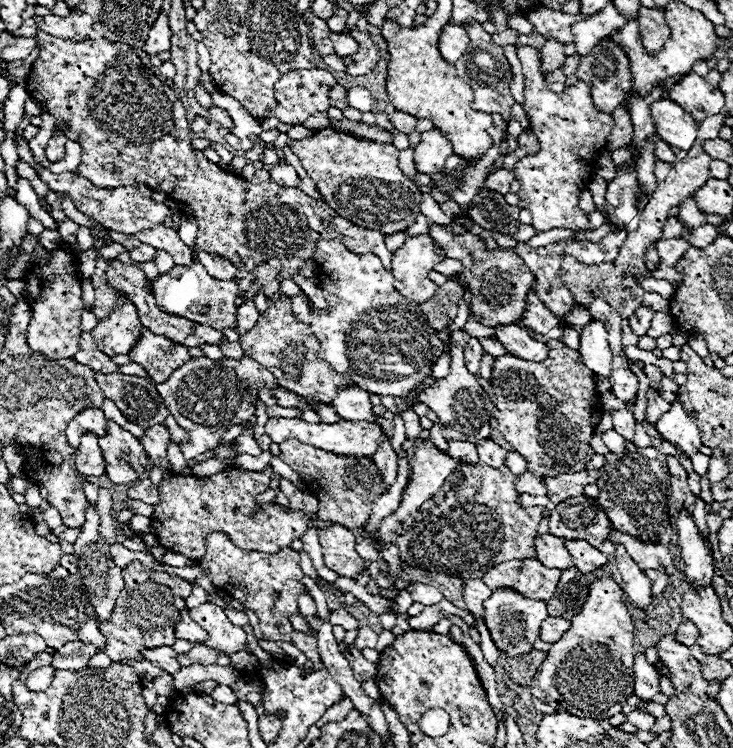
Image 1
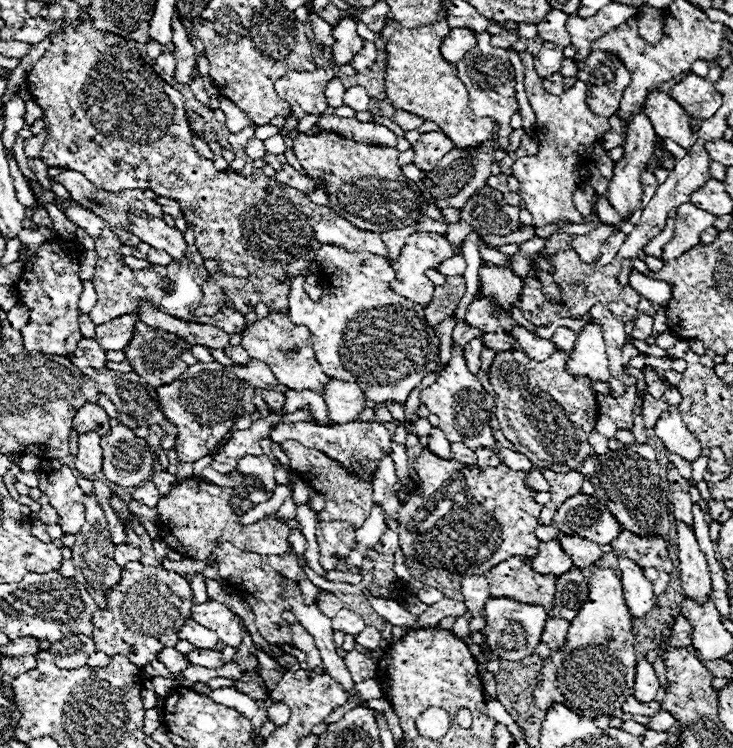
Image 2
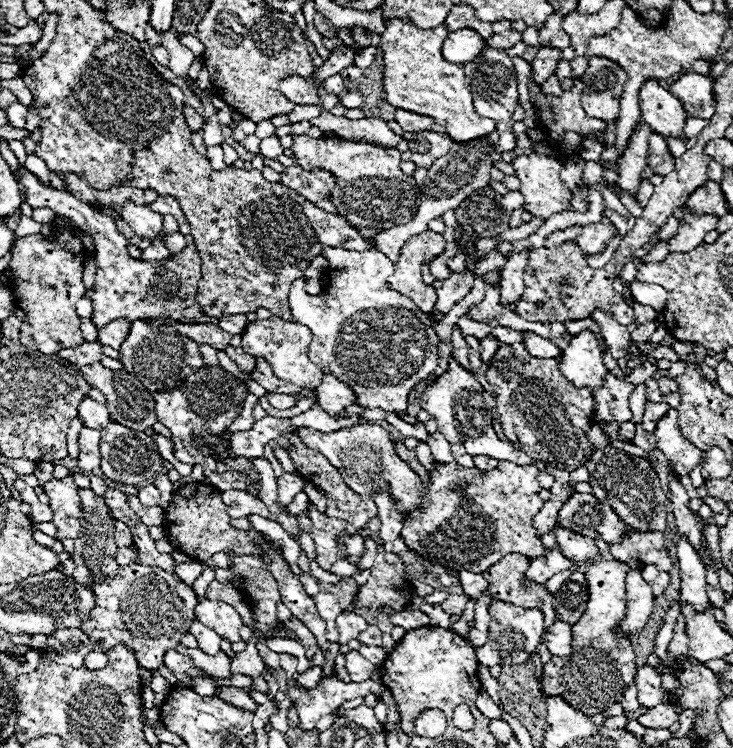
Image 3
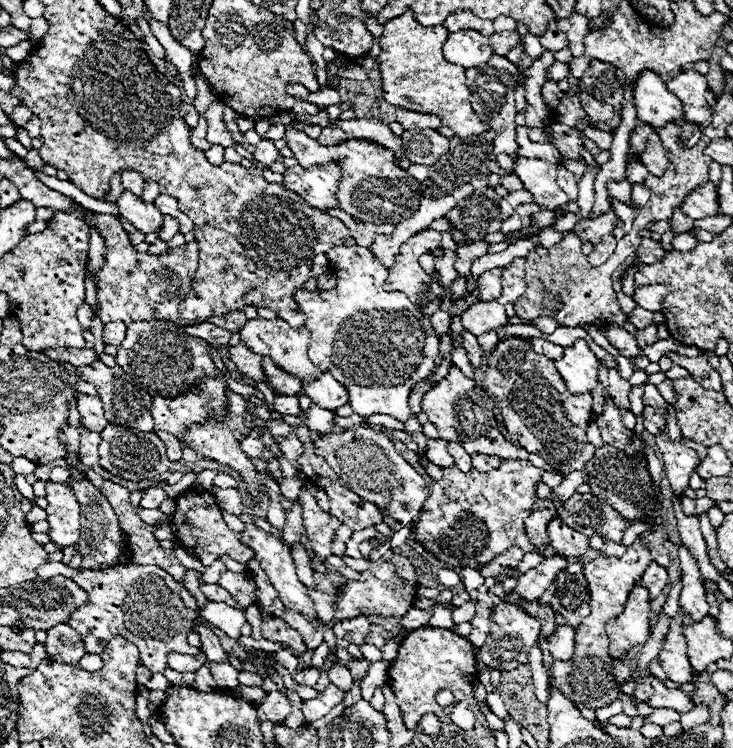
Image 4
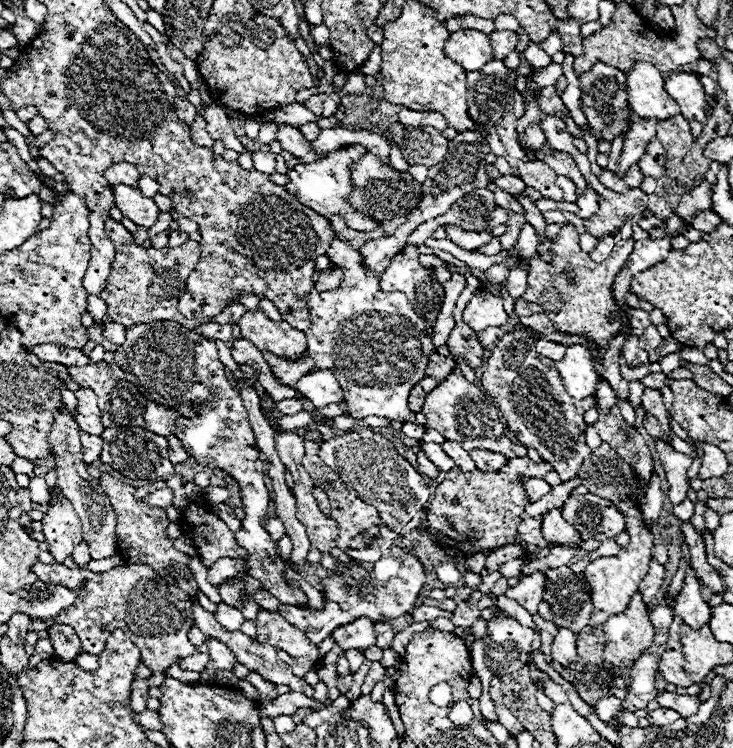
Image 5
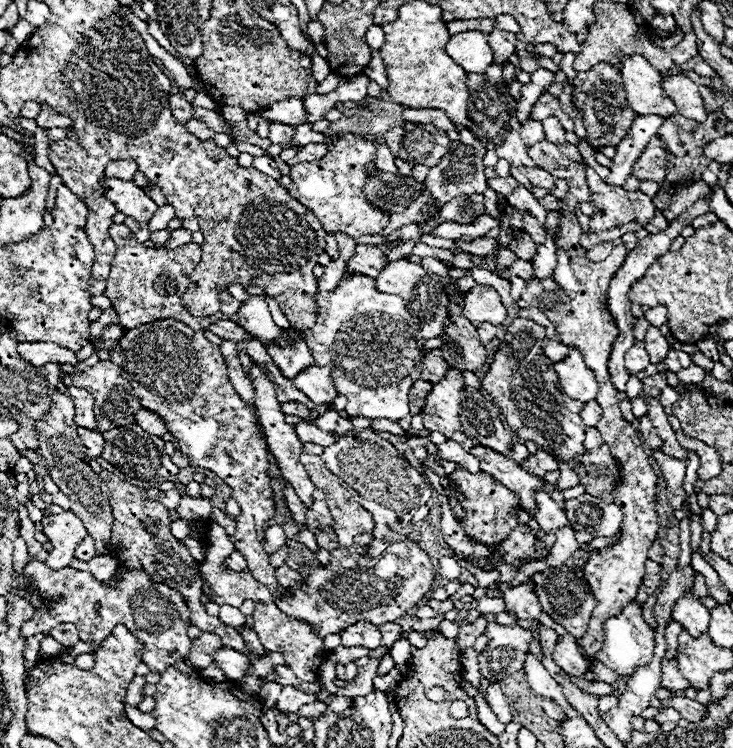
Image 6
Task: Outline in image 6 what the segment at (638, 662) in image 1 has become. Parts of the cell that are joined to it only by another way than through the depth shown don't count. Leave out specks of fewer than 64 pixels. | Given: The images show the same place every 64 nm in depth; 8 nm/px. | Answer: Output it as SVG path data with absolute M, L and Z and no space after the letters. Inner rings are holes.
M670 698L670 700L662 700L662 704L664 706L670 706L670 708L674 708L674 710L678 710L680 712L680 716L682 718L686 718L688 722L692 722L692 724L696 724L696 722L700 722L700 720L704 720L706 718L706 708L702 706L702 704L698 704L696 700L690 700L690 698Z

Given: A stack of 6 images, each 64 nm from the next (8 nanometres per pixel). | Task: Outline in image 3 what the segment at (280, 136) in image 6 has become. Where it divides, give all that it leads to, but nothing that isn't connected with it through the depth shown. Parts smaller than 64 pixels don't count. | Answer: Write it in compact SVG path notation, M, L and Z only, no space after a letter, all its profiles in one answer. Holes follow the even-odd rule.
M294 134L292 152L296 164L304 170L322 168L336 174L332 202L352 224L386 230L410 222L420 206L422 192L416 186L416 180L400 170L400 152L396 148L382 148L370 142L342 138L310 138L306 134Z

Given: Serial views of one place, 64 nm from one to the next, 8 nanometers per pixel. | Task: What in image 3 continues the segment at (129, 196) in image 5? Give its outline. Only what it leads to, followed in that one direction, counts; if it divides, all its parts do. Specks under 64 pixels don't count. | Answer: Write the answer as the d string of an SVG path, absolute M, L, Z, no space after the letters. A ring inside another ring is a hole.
M126 200L122 204L122 218L142 238L154 238L156 240L158 232L162 230L162 214L154 212L150 206L136 206L134 202Z

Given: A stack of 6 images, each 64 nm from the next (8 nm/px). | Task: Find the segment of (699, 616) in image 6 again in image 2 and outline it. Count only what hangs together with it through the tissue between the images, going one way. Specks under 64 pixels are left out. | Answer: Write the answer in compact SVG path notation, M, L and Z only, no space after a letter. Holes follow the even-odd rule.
M678 522L678 560L684 596L698 604L704 604L712 590L706 558L700 552L694 532L682 522Z

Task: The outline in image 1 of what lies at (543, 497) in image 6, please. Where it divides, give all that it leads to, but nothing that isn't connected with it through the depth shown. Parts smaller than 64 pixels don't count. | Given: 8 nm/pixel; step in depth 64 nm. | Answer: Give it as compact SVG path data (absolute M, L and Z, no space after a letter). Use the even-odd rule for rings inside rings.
M564 540L564 544L566 550L574 556L574 566L584 574L594 572L608 562L608 556L602 554L598 548L586 544L586 540Z

